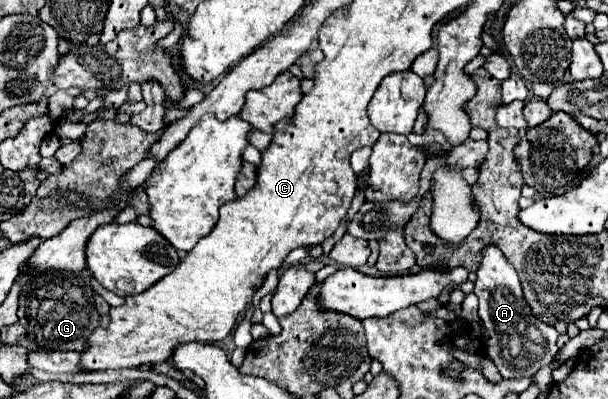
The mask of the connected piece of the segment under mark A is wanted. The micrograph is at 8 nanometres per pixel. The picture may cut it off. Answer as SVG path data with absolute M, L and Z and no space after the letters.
M488 244L482 250L482 260L476 276L478 278L474 282L476 284L474 294L480 300L478 314L486 328L484 334L486 356L496 364L496 368L504 378L520 378L520 376L530 378L538 368L546 366L558 354L558 346L556 346L558 332L554 330L554 326L540 322L530 312L522 296L520 280L514 266L494 244Z

